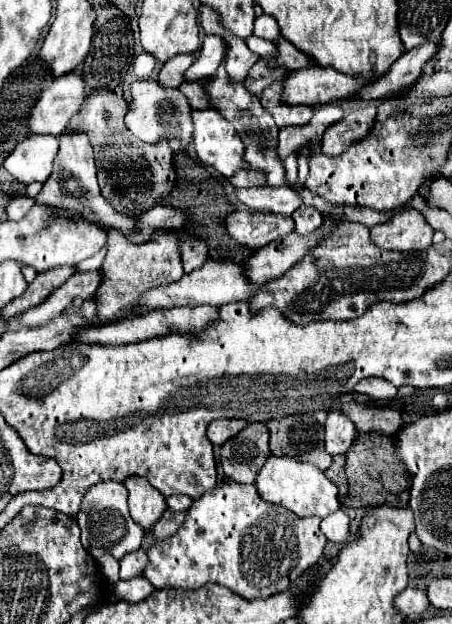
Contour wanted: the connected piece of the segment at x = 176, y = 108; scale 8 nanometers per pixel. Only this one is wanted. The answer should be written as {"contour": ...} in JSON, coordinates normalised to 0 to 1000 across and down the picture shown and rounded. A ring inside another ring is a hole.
{"contour":[[[338,123],[316,130],[294,130],[285,171],[290,175],[277,184],[277,197],[294,216],[303,216],[312,226],[325,229],[343,229],[347,223],[369,223],[387,245],[414,242],[427,216],[427,197],[418,194],[418,165],[405,149],[396,149],[392,143],[361,143]]]}

